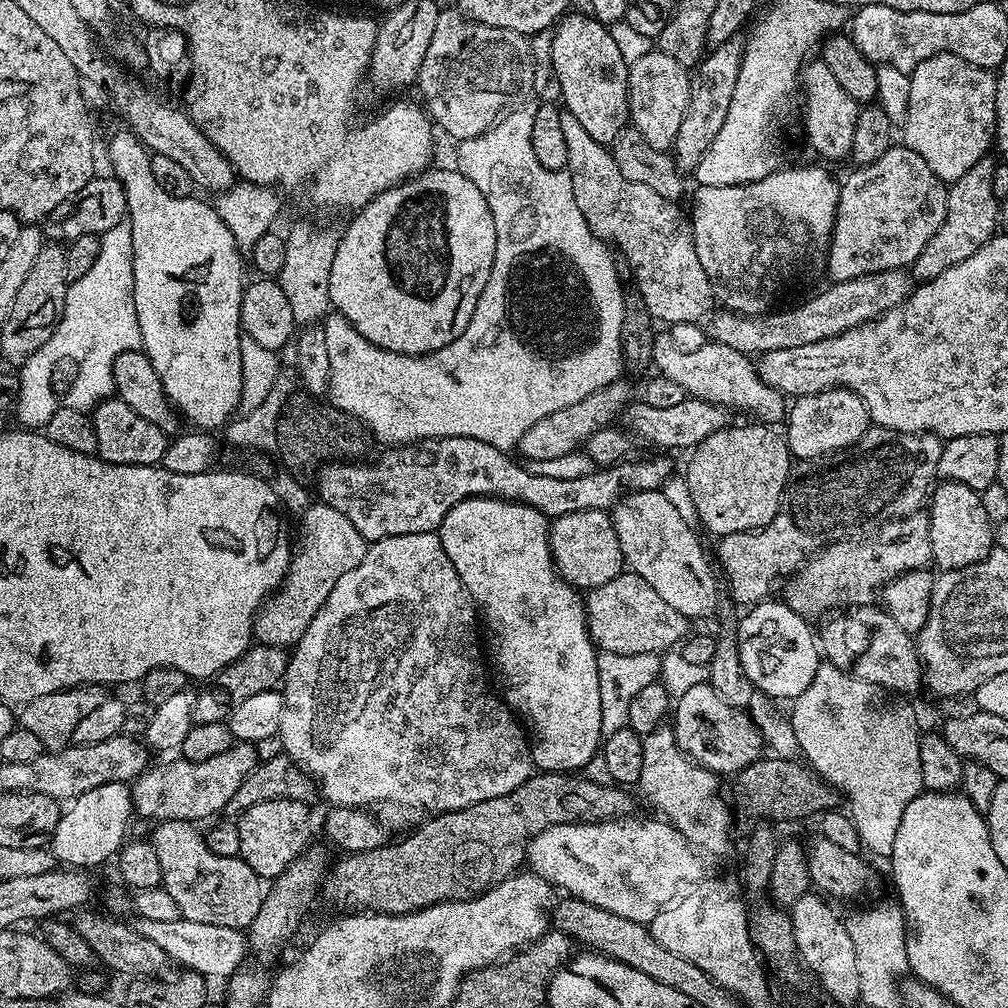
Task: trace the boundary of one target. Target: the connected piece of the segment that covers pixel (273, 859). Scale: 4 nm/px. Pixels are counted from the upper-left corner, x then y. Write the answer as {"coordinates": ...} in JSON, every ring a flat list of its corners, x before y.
{"coordinates":[[272,799,258,802,241,811,235,823,240,847,238,856,261,878,275,878,282,874,286,866,296,860,310,844,310,808,300,800]]}

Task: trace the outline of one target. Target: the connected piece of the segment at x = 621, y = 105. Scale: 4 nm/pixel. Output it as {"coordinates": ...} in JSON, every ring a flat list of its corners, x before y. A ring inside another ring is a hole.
{"coordinates":[[575,12,565,15,551,33,550,69,556,75,556,84,560,87,566,111,574,114,578,122,582,122,582,127,588,131,590,138,608,146,618,138,630,120,629,61,624,60,620,53,620,44,612,37,613,29,609,25,598,22,591,14,584,13,583,16,582,13]]}

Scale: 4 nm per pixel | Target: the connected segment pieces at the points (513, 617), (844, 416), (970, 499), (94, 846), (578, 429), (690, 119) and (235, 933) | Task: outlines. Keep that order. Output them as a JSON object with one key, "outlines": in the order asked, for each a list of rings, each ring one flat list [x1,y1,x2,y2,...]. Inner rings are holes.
{"outlines":[[[483,495,483,496,470,496,466,500,458,502,445,516,442,518,442,522,438,529,438,535,442,542,442,550,446,550,446,558,450,558,450,562,454,566,454,570,458,574,458,578,462,582,462,586,468,592,468,599,472,601,477,613,482,617,482,644,486,649,486,660,490,665,491,671,497,672,500,675,500,688,498,684,498,692,502,697,505,704,512,709,513,713,517,717,522,718,523,727,526,729,527,735,530,737,530,747,532,750,532,762,537,769,546,772,572,772,573,770,580,770,584,762,588,761,590,756,594,752,594,746,599,745,600,737,600,723,604,720,604,700,606,700,605,693,600,690,600,679,598,678,598,666,596,665,596,657,598,655,598,649,596,645,592,643,591,638,588,636,587,622,585,620,585,601,582,599,581,593,577,589,573,588,572,585,561,580,559,572,556,571,556,566,552,562,552,551,548,545,548,529,550,527,550,520,544,516,539,510,531,508,530,505,516,503,515,500,499,499,495,495]],[[828,388,825,392,798,396,786,412,788,451,797,461,816,460,849,448,870,427,868,411,849,388]],[[953,480,937,483,931,489,930,503,926,511,932,551,931,563,937,564,937,569,965,568,986,558,992,551,994,525,990,518,986,518,986,509,982,506,980,493,970,490,970,486,962,486]],[[127,783,94,786,94,790,86,790,86,794,76,797,61,811,58,826,54,826,50,837,50,851,61,865,72,870,89,870,107,860,109,863,114,850,126,843,128,819,133,816,132,789]],[[623,379,615,380,613,384,608,384,605,388,594,390,594,394,582,398,582,402,574,402,562,410,554,410,550,414,546,414,546,418,534,422,534,426,530,426,530,430,526,430,522,434,518,452,521,452,528,460,547,462,577,451,588,436,600,428,609,427,611,420,608,419,615,412,616,415,623,413,625,404,630,400,628,388,624,383]],[[739,39,728,40,722,46,711,49,691,73,690,102,686,106,686,118,682,118,682,126,678,126,678,138,670,149,670,155,681,173,695,173,698,162,702,162,702,154,710,150,710,142,714,142,718,130,722,130,722,122,726,122,726,110,730,110,734,82,738,80,741,51]],[[136,916,131,921,132,929,142,938,150,938,154,946,159,946,169,961,176,960,185,969,199,972,205,978,221,976,227,978,245,963,246,936,239,928,230,926,207,925,203,922,192,922,183,918,174,922,153,922,150,918]]]}

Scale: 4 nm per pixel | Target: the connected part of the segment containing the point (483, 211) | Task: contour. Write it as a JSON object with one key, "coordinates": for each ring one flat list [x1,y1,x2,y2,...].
{"coordinates":[[429,167,411,180,405,180,403,184,394,186,382,194,374,197,365,208,359,209,351,217,348,229,342,232,336,245,334,254,334,266,330,266,330,298,331,307,339,315,344,316,362,338,374,342,376,346,382,346,386,350,394,350,398,354,407,356,427,356,430,352,437,352,450,342,454,342,466,330,474,310,478,306,478,298,482,290,486,290,486,282,490,278,490,270,494,266,494,250,496,249,496,231,494,230,494,218,490,214,490,206,486,198,482,198,482,190,470,182,455,167,436,168]]}

